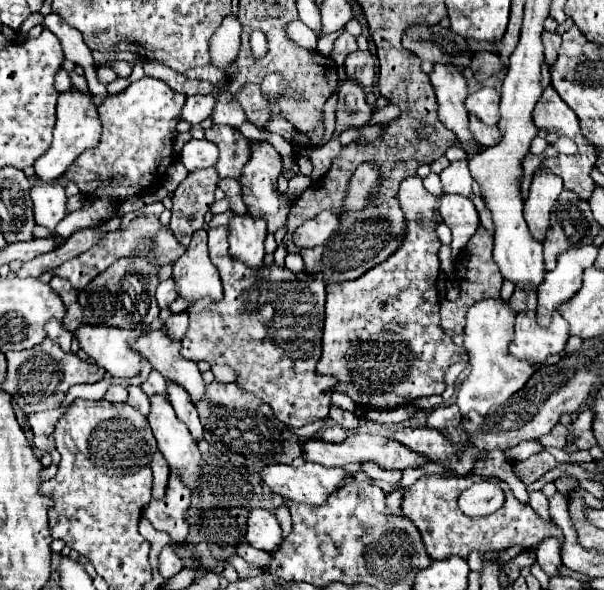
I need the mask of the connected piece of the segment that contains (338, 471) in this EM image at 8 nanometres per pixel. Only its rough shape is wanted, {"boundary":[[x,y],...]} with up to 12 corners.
{"boundary":[[319,463],[269,465],[261,477],[287,501],[325,505],[349,473]]}

